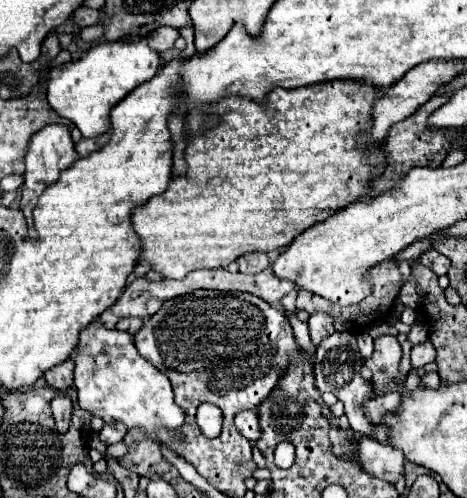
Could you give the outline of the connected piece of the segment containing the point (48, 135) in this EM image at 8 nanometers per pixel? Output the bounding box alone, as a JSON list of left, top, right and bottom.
[20,124,78,236]

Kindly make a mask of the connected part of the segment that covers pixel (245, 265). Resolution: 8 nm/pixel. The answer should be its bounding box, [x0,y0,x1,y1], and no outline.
[236,252,270,274]

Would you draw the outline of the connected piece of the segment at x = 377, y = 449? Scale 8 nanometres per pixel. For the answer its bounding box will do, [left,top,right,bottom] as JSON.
[354,438,404,482]

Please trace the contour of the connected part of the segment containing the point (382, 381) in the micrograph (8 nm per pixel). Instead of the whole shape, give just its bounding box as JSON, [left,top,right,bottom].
[366,336,402,394]

